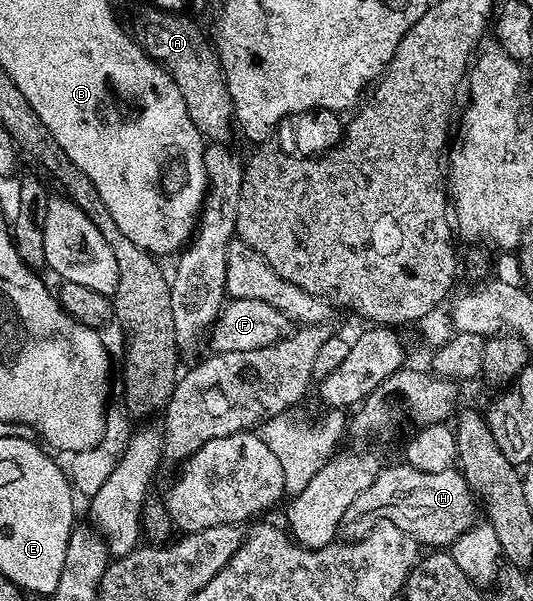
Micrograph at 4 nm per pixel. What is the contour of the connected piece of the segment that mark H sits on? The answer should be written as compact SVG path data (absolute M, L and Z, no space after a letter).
M405 464L387 465L378 473L376 480L372 480L372 484L368 484L368 489L365 492L360 492L360 496L356 496L352 508L348 508L348 512L344 512L342 520L346 524L356 521L357 518L385 520L396 524L403 532L413 536L423 547L449 548L467 528L474 525L476 521L474 502L476 504L475 495L466 482L461 469L451 468L444 472L420 472Z

